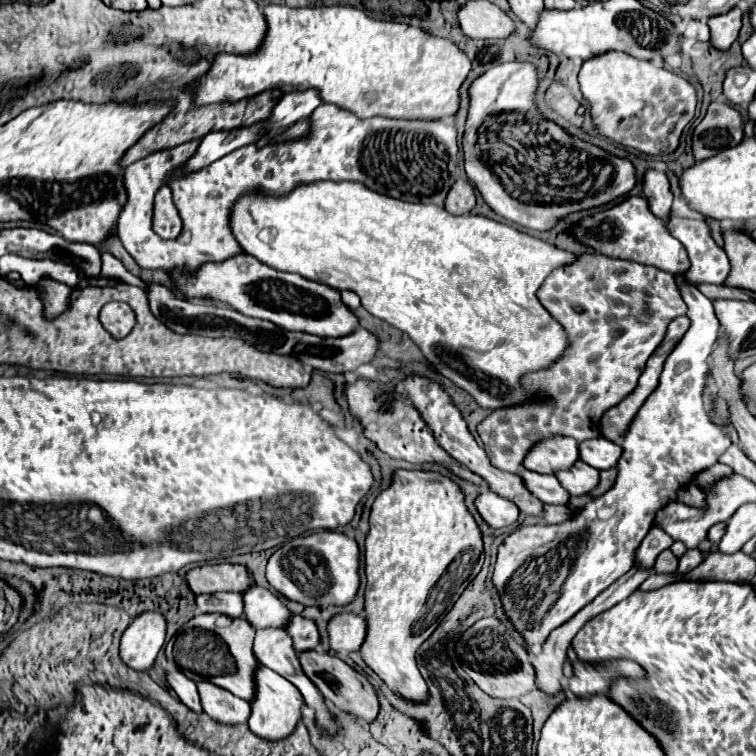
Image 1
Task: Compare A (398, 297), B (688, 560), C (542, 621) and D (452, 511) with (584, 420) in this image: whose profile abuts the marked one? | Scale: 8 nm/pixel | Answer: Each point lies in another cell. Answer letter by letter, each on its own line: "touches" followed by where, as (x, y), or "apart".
A: touches (556, 320)
B: apart
C: touches (680, 294)
D: apart

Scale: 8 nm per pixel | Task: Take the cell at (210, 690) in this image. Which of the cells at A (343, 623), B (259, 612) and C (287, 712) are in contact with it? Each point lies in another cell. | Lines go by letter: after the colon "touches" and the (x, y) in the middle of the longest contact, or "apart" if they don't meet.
A: apart
B: apart
C: touches (249, 711)

